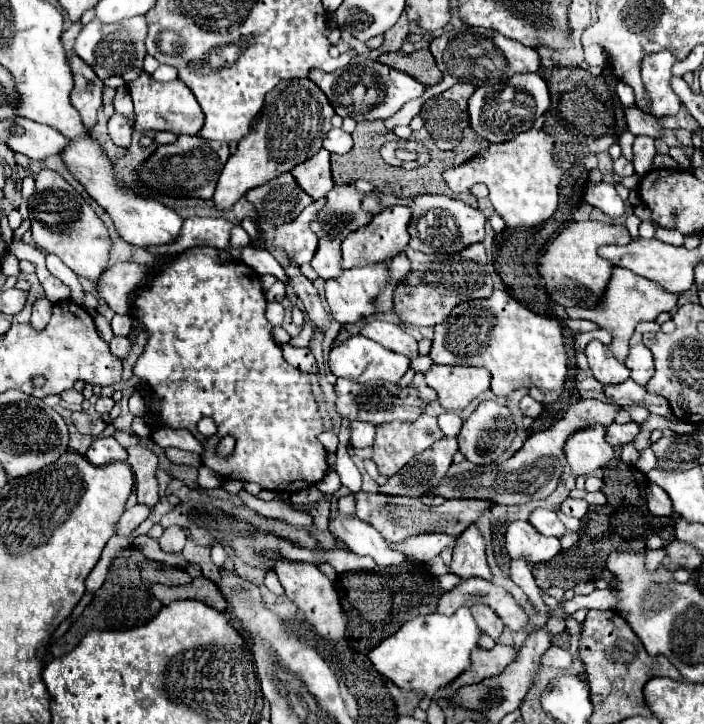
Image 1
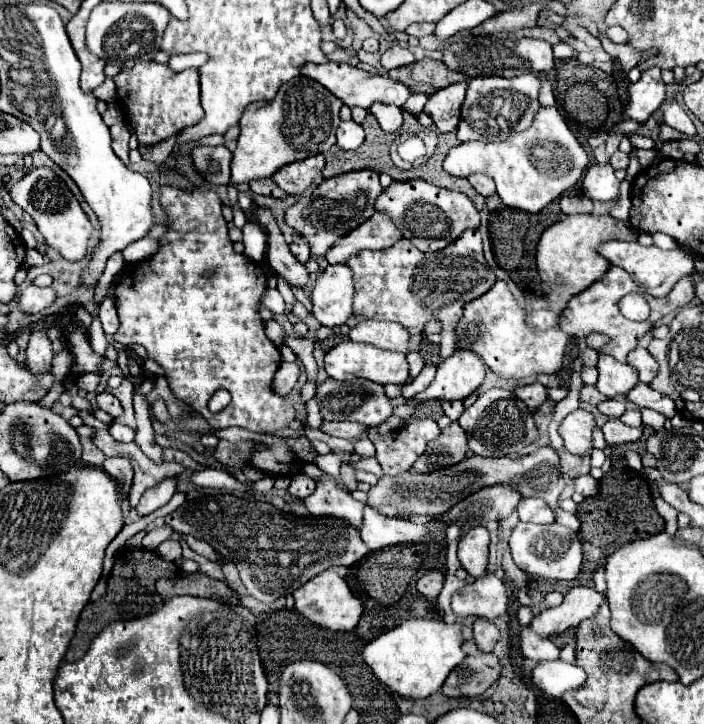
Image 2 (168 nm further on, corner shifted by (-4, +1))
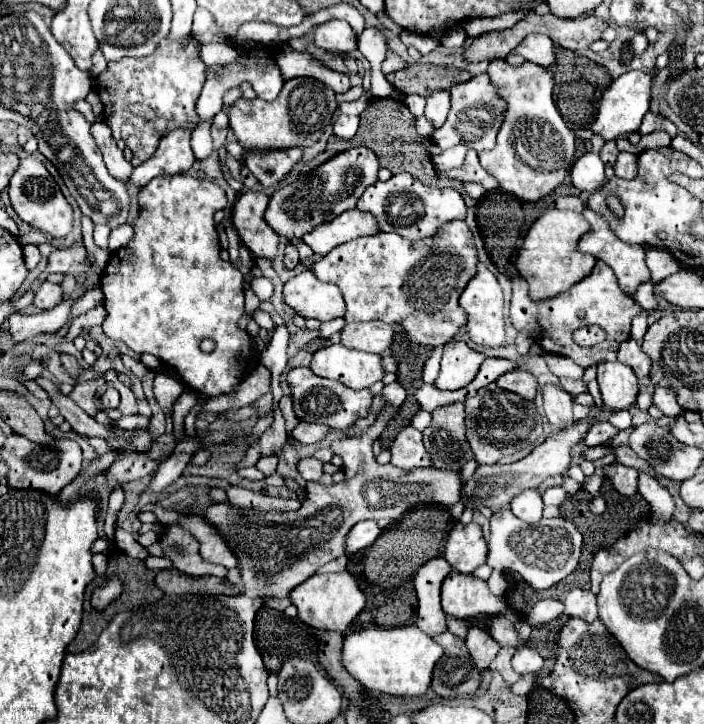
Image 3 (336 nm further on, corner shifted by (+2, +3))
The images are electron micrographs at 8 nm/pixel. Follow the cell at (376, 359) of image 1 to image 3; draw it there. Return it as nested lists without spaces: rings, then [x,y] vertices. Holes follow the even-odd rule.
[[[340,343],[316,351],[310,369],[318,377],[336,379],[352,389],[370,387],[384,377],[380,355],[348,349]]]

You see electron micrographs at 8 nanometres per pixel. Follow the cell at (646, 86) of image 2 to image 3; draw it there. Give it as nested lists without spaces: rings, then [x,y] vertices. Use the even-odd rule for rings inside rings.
[[[628,71],[624,75],[620,75],[602,95],[600,99],[600,109],[598,109],[598,117],[596,121],[590,125],[590,129],[594,133],[598,133],[600,137],[608,139],[616,139],[624,133],[634,133],[638,131],[642,117],[648,111],[650,105],[650,85],[652,85],[652,75],[644,73],[644,71]]]

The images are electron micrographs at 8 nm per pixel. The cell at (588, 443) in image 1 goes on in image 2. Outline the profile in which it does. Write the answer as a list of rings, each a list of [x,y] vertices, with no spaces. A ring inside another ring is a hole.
[[[576,409],[564,417],[564,421],[558,427],[558,433],[564,439],[566,449],[582,457],[592,449],[594,427],[596,427],[594,417],[584,409]]]

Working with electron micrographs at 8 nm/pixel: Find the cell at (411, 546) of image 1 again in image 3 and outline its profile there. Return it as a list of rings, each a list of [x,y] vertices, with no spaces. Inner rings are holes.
[[[366,519],[366,521],[356,523],[350,529],[350,533],[348,533],[346,553],[356,553],[356,551],[360,551],[364,547],[370,547],[378,539],[380,531],[382,531],[382,527],[376,521],[372,521],[372,519]]]

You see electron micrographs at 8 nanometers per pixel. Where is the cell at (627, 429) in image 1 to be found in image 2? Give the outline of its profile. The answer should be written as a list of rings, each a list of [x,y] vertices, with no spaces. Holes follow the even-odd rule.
[[[608,419],[602,425],[602,433],[608,445],[622,445],[638,441],[642,437],[642,427],[628,427],[620,419]]]

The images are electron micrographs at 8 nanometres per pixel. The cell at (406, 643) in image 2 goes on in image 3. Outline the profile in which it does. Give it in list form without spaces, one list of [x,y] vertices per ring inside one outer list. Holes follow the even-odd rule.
[[[406,625],[392,629],[362,629],[346,635],[342,663],[348,673],[370,691],[418,697],[430,689],[434,665],[442,655],[442,647],[430,635],[424,635],[416,625]]]

